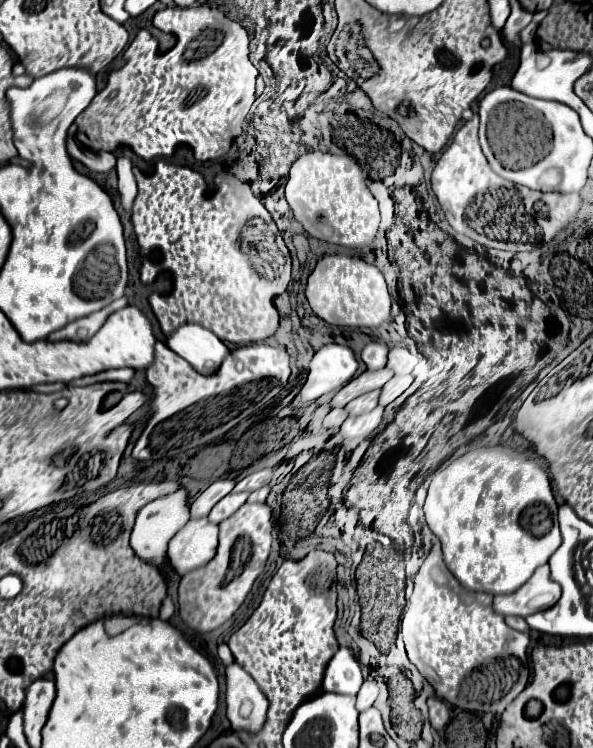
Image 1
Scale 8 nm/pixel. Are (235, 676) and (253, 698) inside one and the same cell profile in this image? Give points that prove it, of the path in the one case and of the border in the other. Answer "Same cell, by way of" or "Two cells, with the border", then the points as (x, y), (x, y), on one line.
Same cell, by way of (246, 684)

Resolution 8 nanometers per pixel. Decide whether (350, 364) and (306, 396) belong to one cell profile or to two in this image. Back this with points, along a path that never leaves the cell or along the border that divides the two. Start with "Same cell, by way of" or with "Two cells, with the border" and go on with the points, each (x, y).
Same cell, by way of (346, 372)

